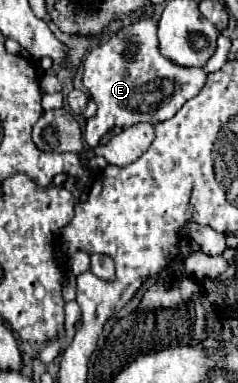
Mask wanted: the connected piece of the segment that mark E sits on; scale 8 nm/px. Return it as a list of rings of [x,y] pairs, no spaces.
[[[144,16],[138,20],[132,20],[116,30],[112,38],[106,42],[100,42],[90,48],[84,60],[84,72],[82,72],[82,82],[88,90],[90,100],[96,102],[98,112],[94,118],[86,120],[84,128],[84,140],[86,142],[100,142],[102,134],[106,134],[108,128],[112,126],[134,126],[140,122],[150,122],[150,124],[160,124],[164,120],[170,120],[190,98],[198,96],[200,90],[206,84],[206,72],[204,68],[186,68],[180,66],[168,58],[162,56],[158,48],[158,18],[156,16]]]

